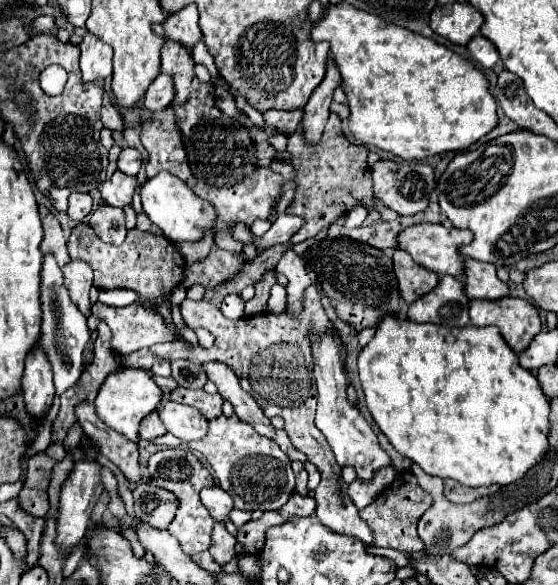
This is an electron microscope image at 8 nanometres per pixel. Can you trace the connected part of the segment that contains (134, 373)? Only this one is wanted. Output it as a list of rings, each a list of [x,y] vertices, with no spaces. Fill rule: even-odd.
[[[127,367],[125,371],[111,373],[105,379],[105,383],[101,385],[101,389],[95,397],[95,411],[97,411],[99,419],[103,423],[107,423],[107,427],[117,431],[119,435],[125,435],[131,441],[137,441],[141,419],[147,413],[151,413],[153,409],[157,409],[159,399],[161,399],[161,389],[155,385],[155,381],[149,377],[149,373],[143,369]]]

